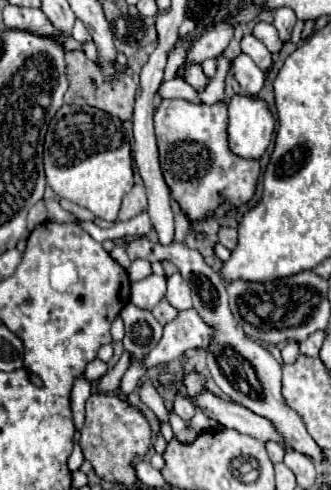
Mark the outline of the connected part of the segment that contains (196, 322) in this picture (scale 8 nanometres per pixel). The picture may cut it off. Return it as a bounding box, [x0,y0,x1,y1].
[146,310,214,368]

